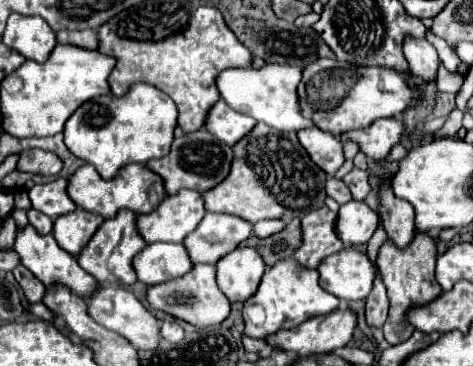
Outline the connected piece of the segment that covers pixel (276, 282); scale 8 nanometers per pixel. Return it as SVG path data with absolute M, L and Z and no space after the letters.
M284 258L264 272L258 292L244 302L244 334L250 338L266 338L282 328L294 328L308 318L328 314L340 308L340 300L318 284L318 270L302 266L294 258Z

